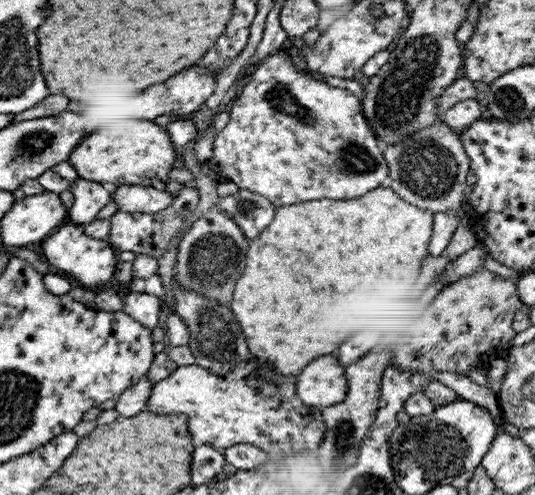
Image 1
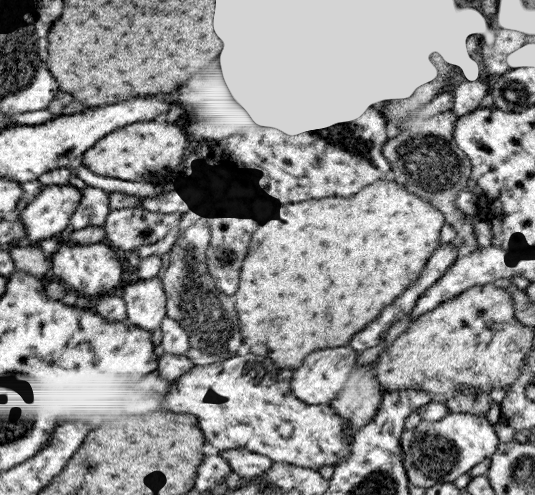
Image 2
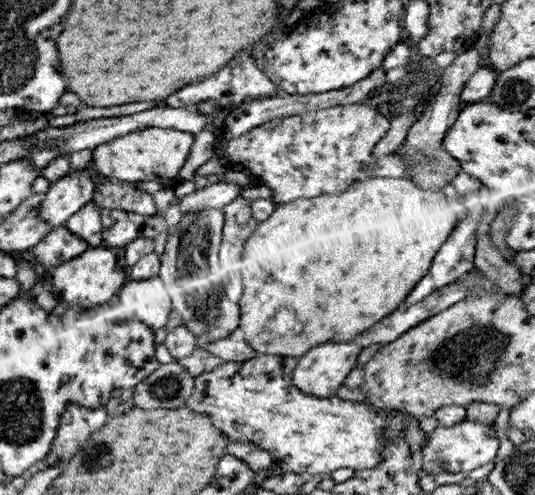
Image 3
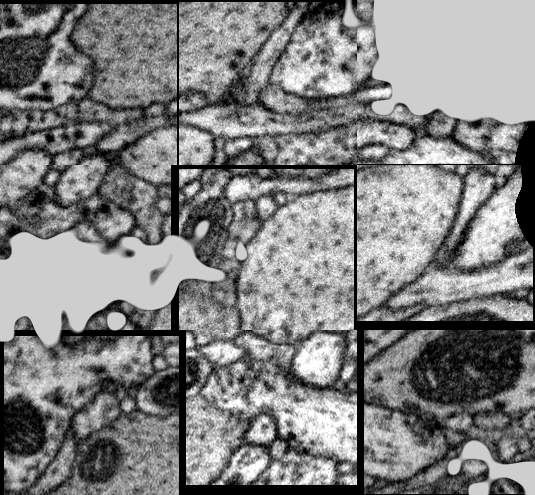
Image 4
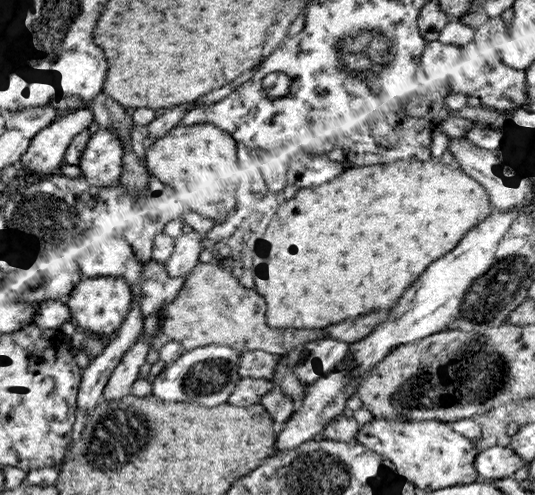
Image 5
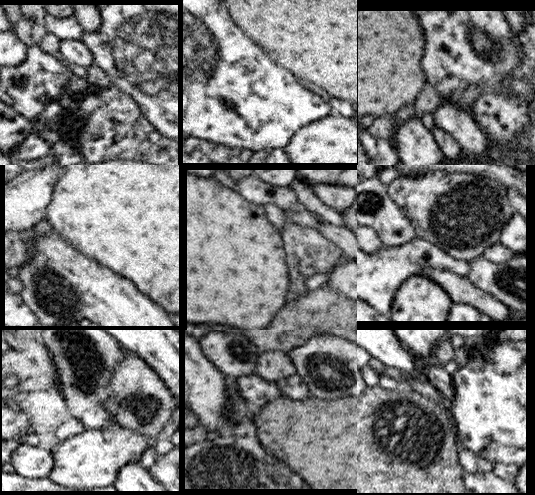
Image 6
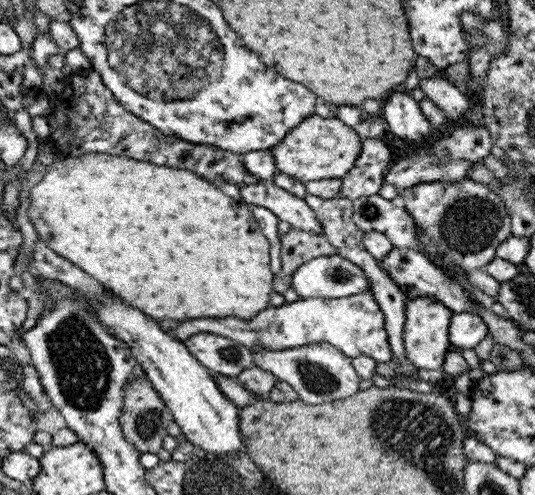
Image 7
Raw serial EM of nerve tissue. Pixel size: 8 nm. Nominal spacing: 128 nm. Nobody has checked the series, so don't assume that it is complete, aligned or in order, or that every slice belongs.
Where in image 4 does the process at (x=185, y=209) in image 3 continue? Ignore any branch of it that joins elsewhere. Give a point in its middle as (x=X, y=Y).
(x=426, y=153)

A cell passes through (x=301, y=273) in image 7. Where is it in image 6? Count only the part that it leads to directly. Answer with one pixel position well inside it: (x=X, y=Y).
(x=372, y=278)

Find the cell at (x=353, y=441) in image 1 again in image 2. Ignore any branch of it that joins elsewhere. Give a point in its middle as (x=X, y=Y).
(x=359, y=402)

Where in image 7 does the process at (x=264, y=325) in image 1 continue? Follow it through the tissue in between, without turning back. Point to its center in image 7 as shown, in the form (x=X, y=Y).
(x=169, y=242)

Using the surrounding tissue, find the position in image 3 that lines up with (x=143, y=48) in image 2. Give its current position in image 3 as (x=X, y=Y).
(x=138, y=50)

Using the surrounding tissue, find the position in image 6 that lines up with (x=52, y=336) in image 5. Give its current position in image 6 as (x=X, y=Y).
(x=477, y=335)

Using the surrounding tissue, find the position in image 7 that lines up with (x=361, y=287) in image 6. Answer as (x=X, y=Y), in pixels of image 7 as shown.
(x=371, y=296)

